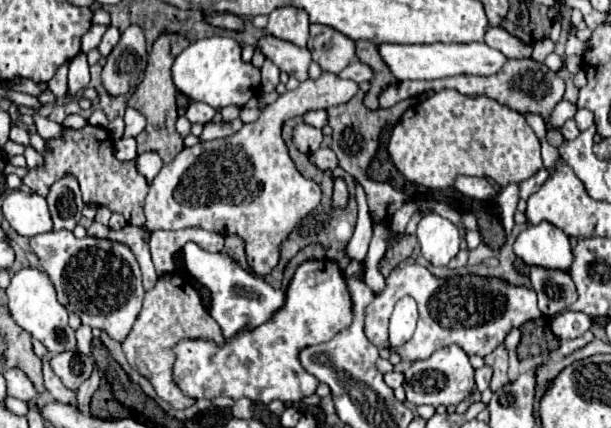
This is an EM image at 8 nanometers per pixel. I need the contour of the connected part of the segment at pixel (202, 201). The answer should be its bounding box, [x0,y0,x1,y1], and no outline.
[144,72,356,274]

